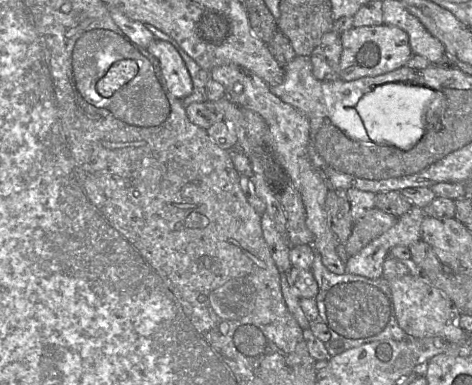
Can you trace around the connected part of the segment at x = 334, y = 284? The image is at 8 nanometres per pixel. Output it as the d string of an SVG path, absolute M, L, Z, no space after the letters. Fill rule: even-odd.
M316 251L311 270L318 284L315 299L319 320L329 328L331 338L328 343L331 348L338 349L338 354L373 341L401 341L409 337L397 322L389 281L383 277L370 279L349 273L334 274L323 264Z

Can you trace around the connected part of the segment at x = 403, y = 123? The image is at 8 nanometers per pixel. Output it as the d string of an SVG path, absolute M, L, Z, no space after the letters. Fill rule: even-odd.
M387 83L364 95L355 109L372 141L390 143L402 150L409 150L423 135L423 110L434 98L435 92L429 88Z

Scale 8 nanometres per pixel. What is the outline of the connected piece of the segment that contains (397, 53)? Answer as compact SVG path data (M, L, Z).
M391 25L362 26L351 28L341 34L342 53L339 78L352 81L361 77L377 76L406 66L413 55L408 34Z

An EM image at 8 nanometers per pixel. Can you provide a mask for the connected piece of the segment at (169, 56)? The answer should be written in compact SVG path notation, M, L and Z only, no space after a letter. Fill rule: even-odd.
M155 39L146 51L156 59L168 91L174 97L183 99L192 93L193 83L190 73L171 43Z

